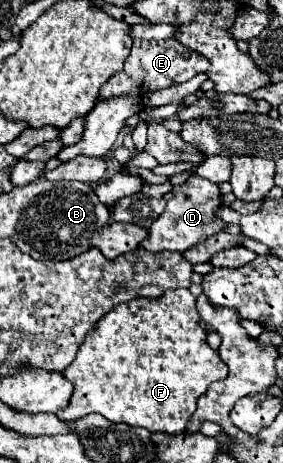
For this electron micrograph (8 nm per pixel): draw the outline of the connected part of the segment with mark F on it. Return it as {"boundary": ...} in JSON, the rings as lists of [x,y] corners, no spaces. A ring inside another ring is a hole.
{"boundary":[[[174,289],[160,299],[132,299],[114,307],[86,335],[74,363],[62,375],[74,385],[70,405],[58,413],[62,421],[100,413],[114,423],[178,435],[188,427],[196,399],[210,383],[226,379],[228,367],[206,343],[194,295]]]}

